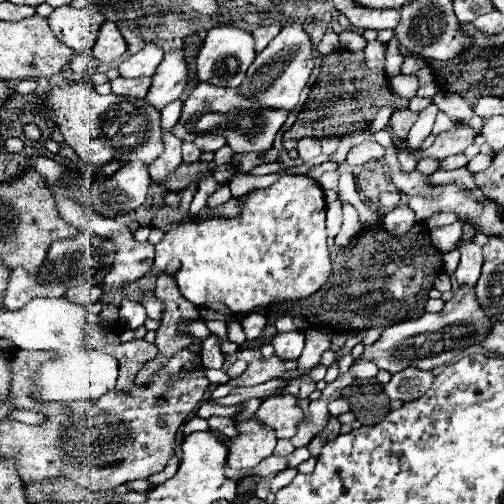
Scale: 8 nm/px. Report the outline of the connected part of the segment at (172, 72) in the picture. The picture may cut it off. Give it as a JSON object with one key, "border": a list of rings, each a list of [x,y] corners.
{"border":[[[182,50],[168,52],[160,68],[152,76],[152,86],[146,100],[156,110],[162,110],[166,104],[180,98],[180,94],[186,88],[186,80],[188,80],[188,68],[184,60],[184,52]]]}

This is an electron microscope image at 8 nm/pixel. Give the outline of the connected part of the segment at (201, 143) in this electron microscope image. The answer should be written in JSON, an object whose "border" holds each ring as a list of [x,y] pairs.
{"border":[[[208,132],[208,134],[202,134],[200,138],[196,138],[194,142],[202,152],[216,152],[218,148],[222,148],[226,144],[224,136],[218,134],[218,132]]]}

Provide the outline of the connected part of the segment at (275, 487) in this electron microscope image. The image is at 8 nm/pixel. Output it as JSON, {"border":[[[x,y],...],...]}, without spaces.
{"border":[[[286,468],[282,472],[278,472],[274,478],[272,478],[272,492],[278,492],[280,488],[284,488],[286,484],[290,484],[294,480],[294,476],[298,474],[296,468]]]}

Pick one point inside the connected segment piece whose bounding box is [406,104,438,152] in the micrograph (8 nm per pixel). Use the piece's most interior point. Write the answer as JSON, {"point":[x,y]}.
{"point":[423,127]}

